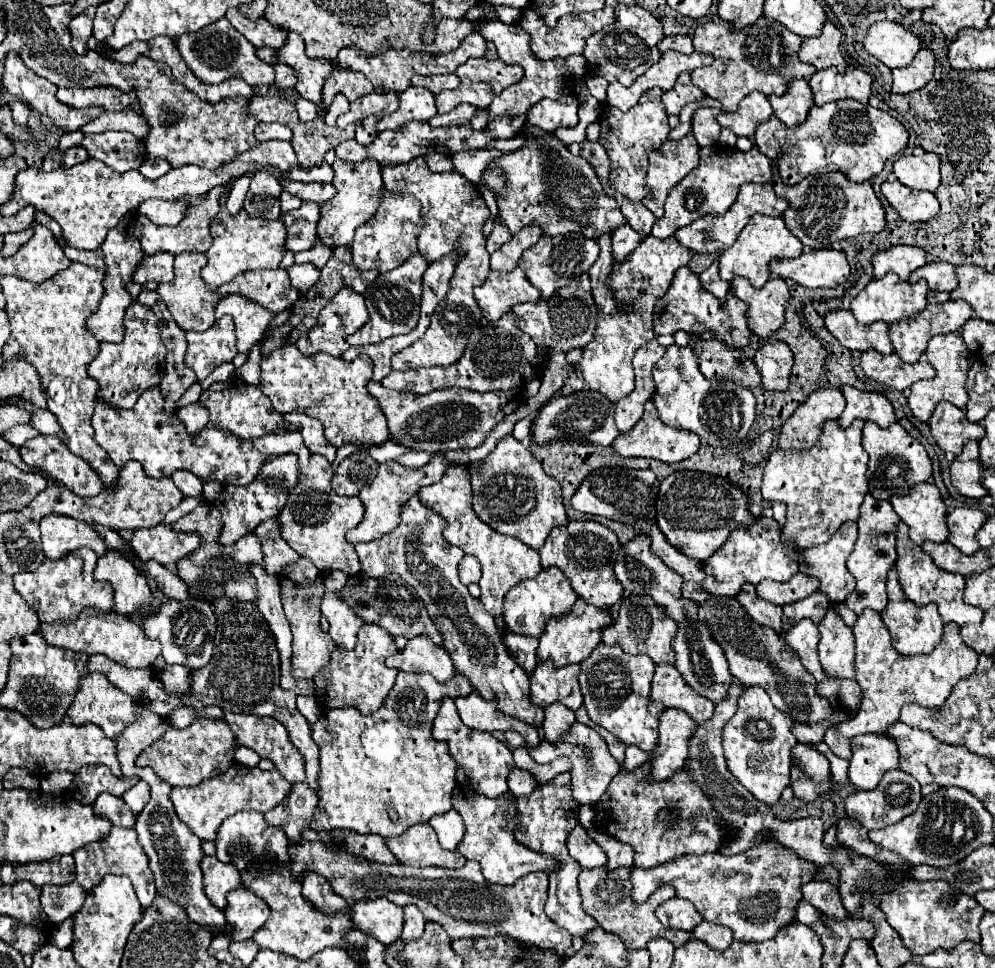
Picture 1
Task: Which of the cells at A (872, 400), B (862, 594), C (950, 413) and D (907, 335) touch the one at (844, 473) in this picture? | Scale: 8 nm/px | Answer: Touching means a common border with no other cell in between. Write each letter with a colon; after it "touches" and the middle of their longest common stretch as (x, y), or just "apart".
A: touches (850, 424)
B: touches (860, 505)
C: apart
D: apart

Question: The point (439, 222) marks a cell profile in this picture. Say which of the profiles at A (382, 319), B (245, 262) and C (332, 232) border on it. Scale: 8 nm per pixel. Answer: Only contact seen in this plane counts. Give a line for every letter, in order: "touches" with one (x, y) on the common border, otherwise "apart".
A: touches (423, 255)
B: apart
C: touches (381, 177)

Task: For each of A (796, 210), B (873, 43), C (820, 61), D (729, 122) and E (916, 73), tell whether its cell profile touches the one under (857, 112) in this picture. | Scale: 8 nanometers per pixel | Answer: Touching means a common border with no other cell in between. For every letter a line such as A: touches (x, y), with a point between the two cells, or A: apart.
A: touches (818, 174)
B: apart
C: apart
D: touches (760, 123)
E: apart

